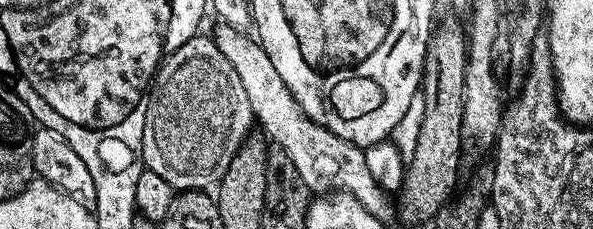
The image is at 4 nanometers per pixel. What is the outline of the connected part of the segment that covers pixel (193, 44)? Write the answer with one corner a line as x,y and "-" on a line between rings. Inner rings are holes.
193,36
177,51
168,53
163,62
159,64
159,70
155,72
155,77
151,81
151,88
147,90
147,110
145,111
145,127
143,128
143,163
146,169
153,171
156,175
161,175
161,179
165,179
165,183
169,183
172,189
176,191
189,189
207,191
218,186
219,180
225,175
225,171
229,171
229,165
233,163
233,157
237,155
237,151
243,146
243,142
247,140
252,132
251,125
253,127
253,114
249,107
249,95
245,95
245,87
241,83
233,63
229,63
229,59
225,59
225,55
221,55
221,51
216,47
210,36
203,36

